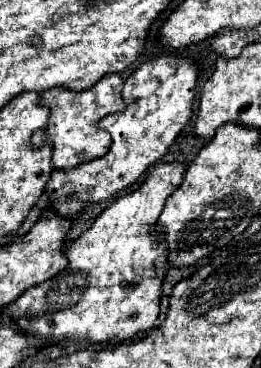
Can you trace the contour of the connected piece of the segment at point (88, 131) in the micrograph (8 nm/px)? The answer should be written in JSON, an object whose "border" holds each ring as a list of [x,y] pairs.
{"border":[[[107,74],[93,88],[87,88],[87,92],[67,92],[65,88],[51,88],[51,92],[43,92],[41,102],[51,110],[51,120],[43,132],[39,130],[33,134],[33,144],[37,146],[41,140],[51,140],[53,164],[61,170],[75,168],[87,160],[105,156],[111,146],[111,136],[99,128],[99,120],[107,114],[123,112],[125,102],[119,94],[121,90],[123,78],[119,74]]]}

